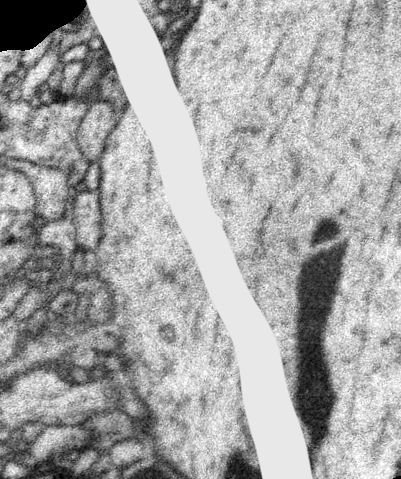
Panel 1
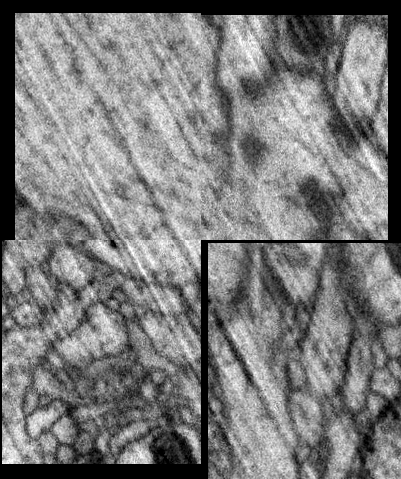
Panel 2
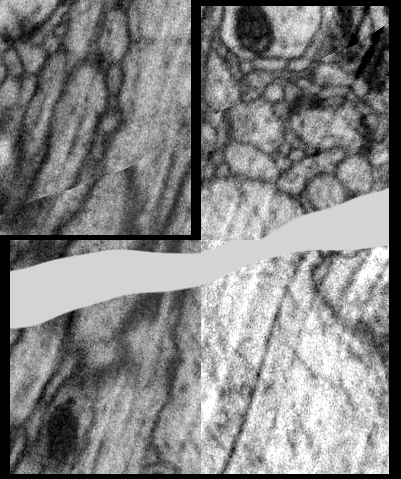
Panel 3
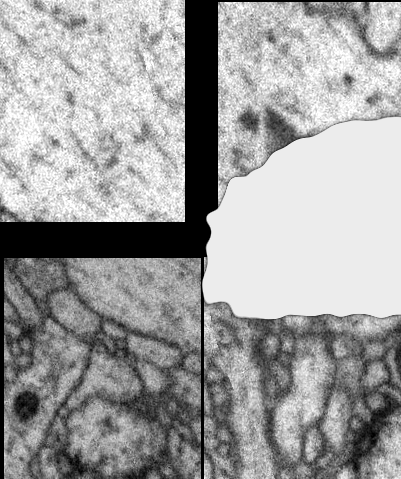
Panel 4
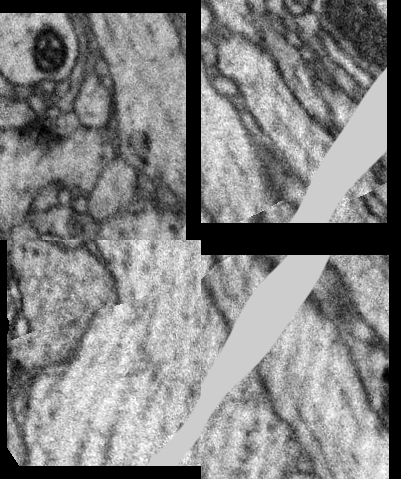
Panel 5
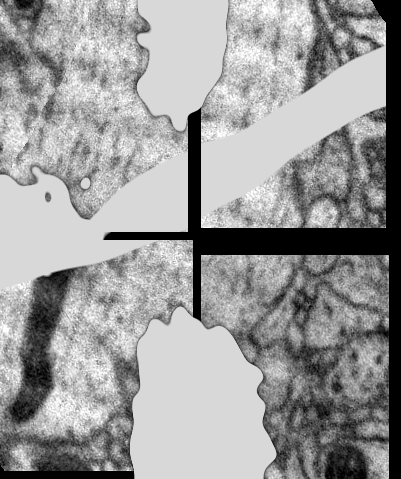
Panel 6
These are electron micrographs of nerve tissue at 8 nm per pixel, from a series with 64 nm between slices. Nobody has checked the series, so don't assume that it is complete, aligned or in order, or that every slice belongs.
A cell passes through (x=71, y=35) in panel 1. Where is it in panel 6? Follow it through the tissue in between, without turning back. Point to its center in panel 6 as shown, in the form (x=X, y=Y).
(x=362, y=131)

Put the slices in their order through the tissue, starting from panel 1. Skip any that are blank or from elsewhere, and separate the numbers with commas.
1, 4, 6, 2, 3, 5

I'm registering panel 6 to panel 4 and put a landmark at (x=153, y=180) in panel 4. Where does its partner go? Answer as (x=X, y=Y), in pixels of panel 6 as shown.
(x=167, y=147)

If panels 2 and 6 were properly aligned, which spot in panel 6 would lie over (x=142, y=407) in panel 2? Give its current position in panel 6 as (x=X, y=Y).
(x=341, y=411)

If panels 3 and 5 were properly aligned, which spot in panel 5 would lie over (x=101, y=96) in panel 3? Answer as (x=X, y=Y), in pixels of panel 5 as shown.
(x=216, y=58)

